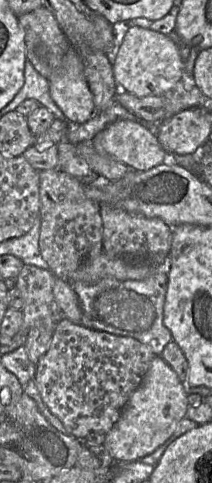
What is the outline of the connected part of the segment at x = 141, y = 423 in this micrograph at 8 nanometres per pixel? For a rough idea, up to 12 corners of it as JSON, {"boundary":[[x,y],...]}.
{"boundary":[[161,356],[106,433],[115,462],[138,461],[170,438],[189,407]]}

